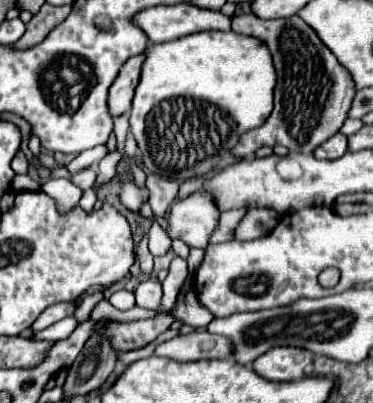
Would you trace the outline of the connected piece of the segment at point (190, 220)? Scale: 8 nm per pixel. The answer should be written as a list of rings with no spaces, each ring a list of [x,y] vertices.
[[[195,192],[185,200],[179,200],[167,212],[165,234],[171,240],[183,240],[195,248],[207,248],[211,232],[217,228],[219,210],[213,200],[203,192]]]

